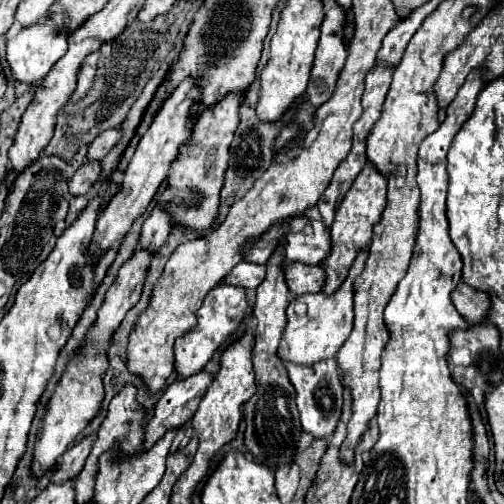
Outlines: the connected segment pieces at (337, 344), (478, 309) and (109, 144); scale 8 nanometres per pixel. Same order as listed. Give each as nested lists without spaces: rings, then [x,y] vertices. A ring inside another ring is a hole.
[[[368,247],[358,253],[358,259],[354,261],[348,277],[332,295],[326,293],[300,295],[288,305],[286,309],[288,323],[278,347],[278,355],[282,361],[292,361],[296,365],[314,365],[320,359],[336,357],[338,349],[344,345],[354,325],[354,279],[362,273],[366,257],[368,257]],[[298,305],[304,305],[304,309],[298,309]]]
[[[464,281],[452,291],[452,303],[458,313],[468,321],[468,325],[476,325],[486,321],[486,309],[490,309],[490,297],[484,291],[476,291]]]
[[[108,129],[108,133],[100,133],[100,137],[96,137],[92,141],[92,145],[88,147],[86,159],[88,161],[102,161],[106,157],[106,153],[120,141],[122,133],[120,129]]]

